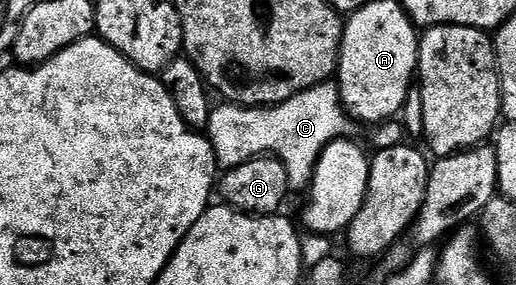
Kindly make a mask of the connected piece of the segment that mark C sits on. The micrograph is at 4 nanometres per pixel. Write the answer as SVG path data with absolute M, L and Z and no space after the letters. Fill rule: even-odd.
M334 82L319 83L308 91L297 93L273 107L216 106L205 128L211 140L215 162L220 168L230 169L245 165L245 161L260 157L274 157L285 165L292 189L306 188L315 172L319 155L335 139L348 133L349 116L339 100L339 88Z

